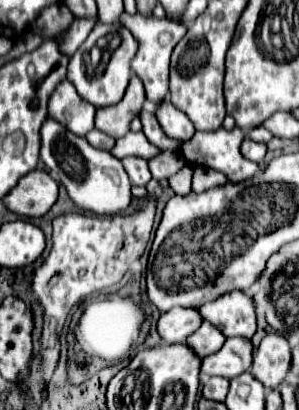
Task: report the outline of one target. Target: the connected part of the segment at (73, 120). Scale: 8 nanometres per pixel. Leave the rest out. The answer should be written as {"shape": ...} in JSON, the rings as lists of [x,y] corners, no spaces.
{"shape":[[[63,79],[63,83],[55,87],[47,109],[49,109],[49,117],[63,123],[75,135],[83,137],[87,131],[93,129],[95,107],[79,97],[75,85],[69,79]]]}

